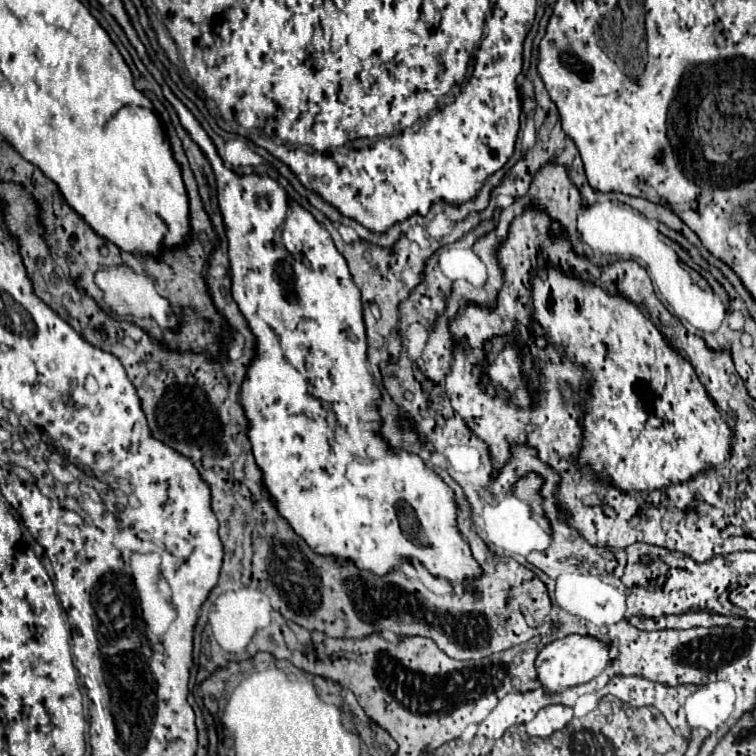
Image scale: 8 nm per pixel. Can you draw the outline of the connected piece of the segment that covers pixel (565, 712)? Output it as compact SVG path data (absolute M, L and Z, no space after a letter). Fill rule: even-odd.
M549 705L543 707L531 723L527 723L527 733L531 737L551 737L555 731L563 729L573 717L573 709L565 705Z

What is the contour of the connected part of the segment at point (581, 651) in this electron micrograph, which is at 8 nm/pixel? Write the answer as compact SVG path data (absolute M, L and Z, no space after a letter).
M567 635L563 639L551 641L549 645L545 645L541 649L541 653L535 659L537 679L543 685L545 695L555 695L555 693L561 693L569 687L589 683L607 665L609 665L609 647L593 637L581 637L581 635Z

